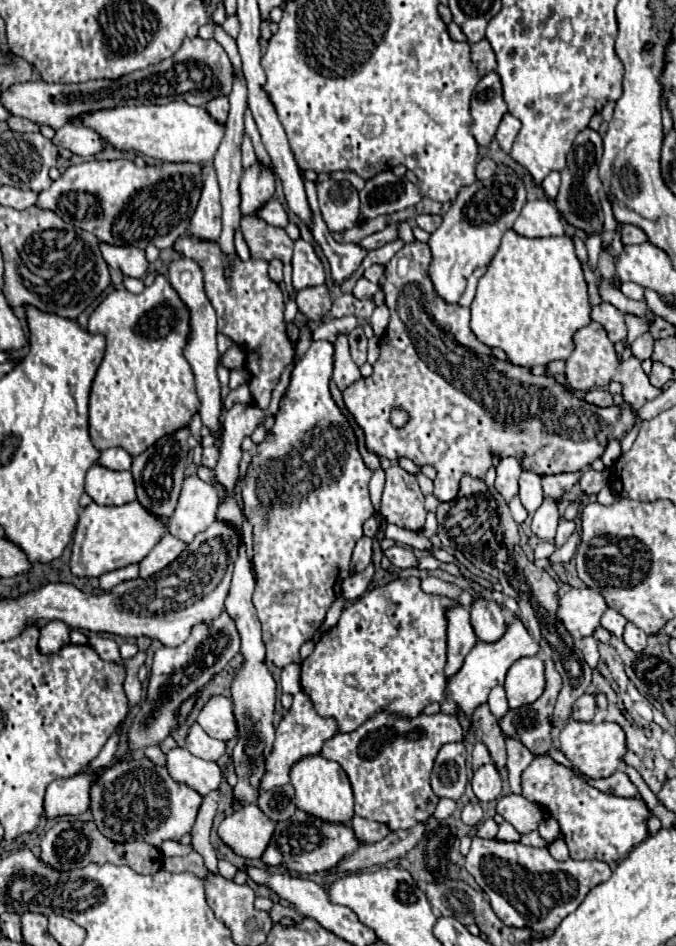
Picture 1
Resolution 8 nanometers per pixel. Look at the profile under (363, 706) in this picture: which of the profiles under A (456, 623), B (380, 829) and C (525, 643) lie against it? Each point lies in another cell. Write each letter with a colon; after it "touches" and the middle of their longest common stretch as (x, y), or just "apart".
A: touches (446, 640)
B: apart
C: touches (446, 690)

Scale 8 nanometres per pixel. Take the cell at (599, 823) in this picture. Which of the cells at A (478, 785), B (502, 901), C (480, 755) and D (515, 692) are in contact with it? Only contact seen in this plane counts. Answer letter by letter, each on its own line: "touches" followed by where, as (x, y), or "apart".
A: apart
B: touches (589, 859)
C: apart
D: apart

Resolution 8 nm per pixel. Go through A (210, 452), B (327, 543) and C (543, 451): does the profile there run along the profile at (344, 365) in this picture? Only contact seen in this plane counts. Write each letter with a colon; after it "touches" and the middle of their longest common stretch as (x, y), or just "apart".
A: apart
B: touches (332, 360)
C: touches (352, 383)

